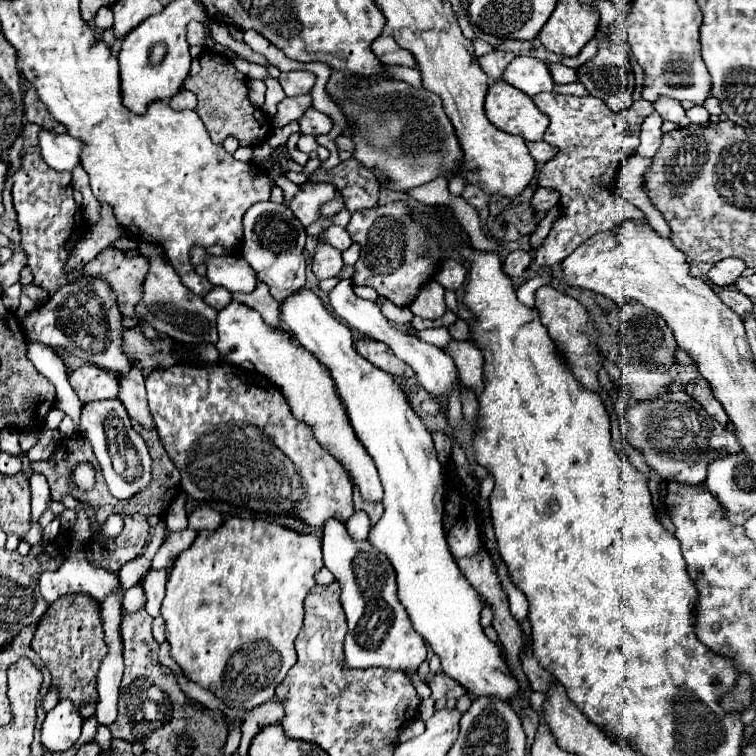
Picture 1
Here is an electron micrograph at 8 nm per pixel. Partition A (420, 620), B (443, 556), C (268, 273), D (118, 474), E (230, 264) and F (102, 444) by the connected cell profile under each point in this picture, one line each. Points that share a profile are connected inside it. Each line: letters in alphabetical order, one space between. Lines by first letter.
A B
C
D F
E

